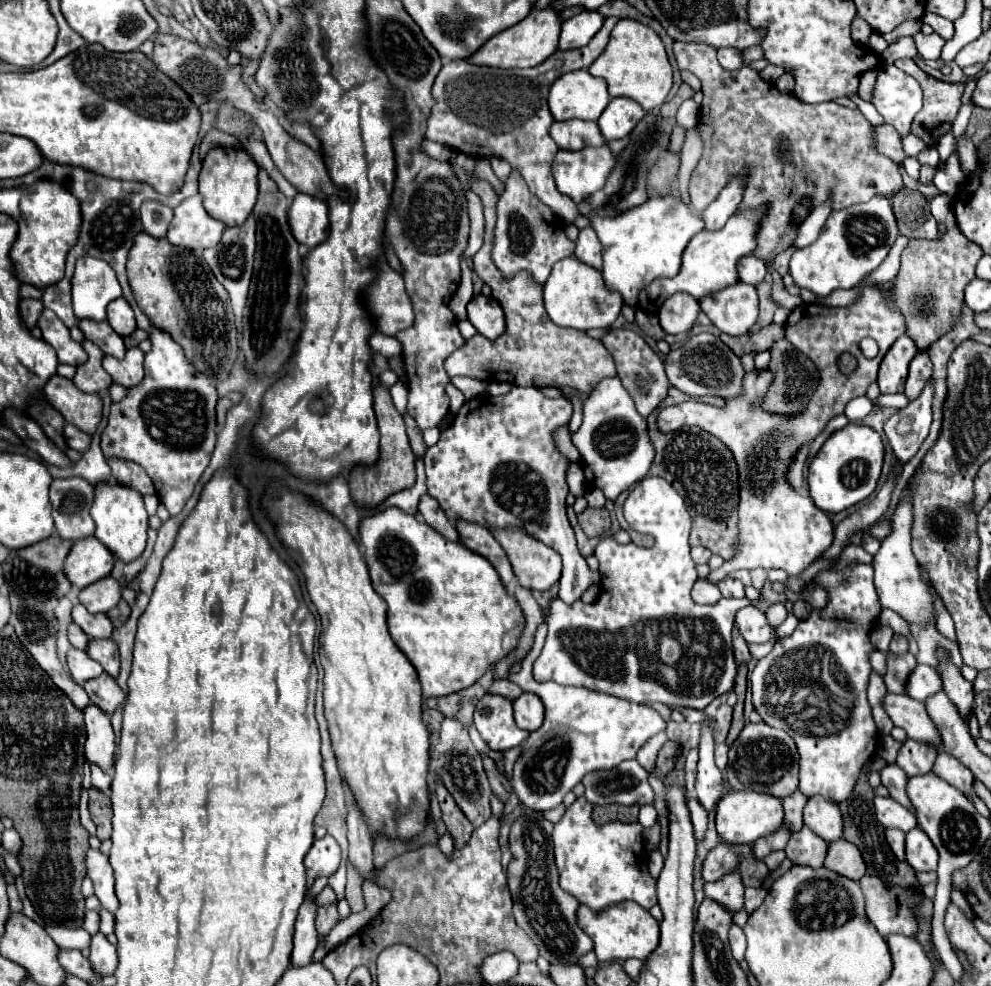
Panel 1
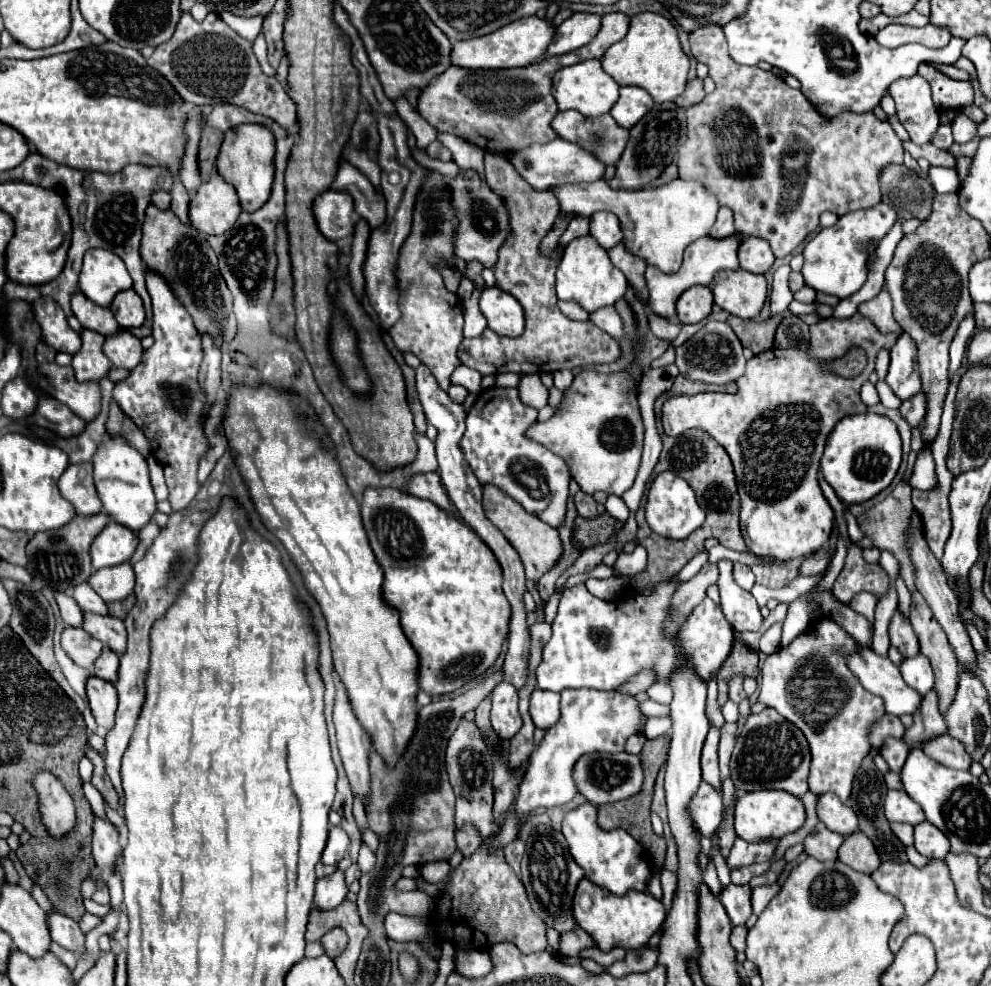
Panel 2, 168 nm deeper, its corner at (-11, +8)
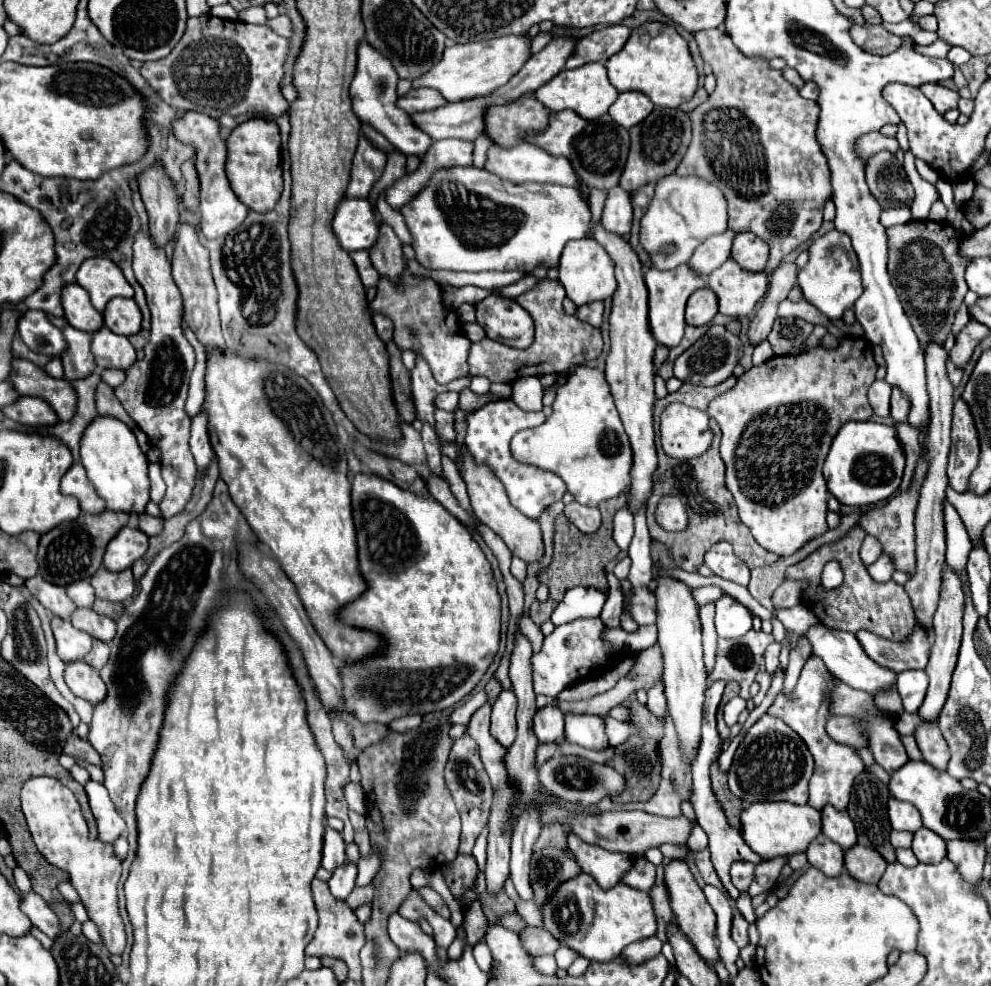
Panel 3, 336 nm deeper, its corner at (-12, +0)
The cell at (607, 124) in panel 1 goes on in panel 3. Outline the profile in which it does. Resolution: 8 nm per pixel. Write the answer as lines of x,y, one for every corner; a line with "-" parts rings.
637,91
619,93
617,101
609,107
609,115
613,117
613,121
617,121
617,125
625,129
631,129
633,125
641,123
651,111
653,111
653,103
649,101
649,97

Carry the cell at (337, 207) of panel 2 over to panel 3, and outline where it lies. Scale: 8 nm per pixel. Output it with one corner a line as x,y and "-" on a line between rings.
341,199
333,217
333,233
347,251
369,249
377,241
379,225
367,199

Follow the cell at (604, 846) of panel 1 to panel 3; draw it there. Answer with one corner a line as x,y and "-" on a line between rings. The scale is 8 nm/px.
567,837
567,849
573,853
581,871
591,875
601,889
611,889
621,883
623,875
633,867
633,857
627,853
607,851
599,845
589,845
581,837

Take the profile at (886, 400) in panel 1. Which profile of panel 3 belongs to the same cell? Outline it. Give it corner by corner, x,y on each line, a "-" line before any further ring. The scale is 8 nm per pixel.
875,381
869,389
869,405
873,407
873,413
879,417
889,417
889,397
891,397
891,385
885,381

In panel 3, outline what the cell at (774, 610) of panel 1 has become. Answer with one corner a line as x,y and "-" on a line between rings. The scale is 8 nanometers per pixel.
771,643
769,647
767,647
767,651
765,651
765,667
767,667
767,671
773,675
775,673
775,669
777,669
777,665
779,665
779,651
781,651
781,647
779,647
779,643

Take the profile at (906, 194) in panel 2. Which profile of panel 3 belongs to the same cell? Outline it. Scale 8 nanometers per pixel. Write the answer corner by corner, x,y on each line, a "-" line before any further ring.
883,151
869,159
865,167
867,185
883,209
899,207
899,205
909,207
913,201
913,195
911,195
911,189
907,189
911,187
907,181
907,175
901,169
899,173
895,173
893,169
885,167
885,155
891,155
891,153

